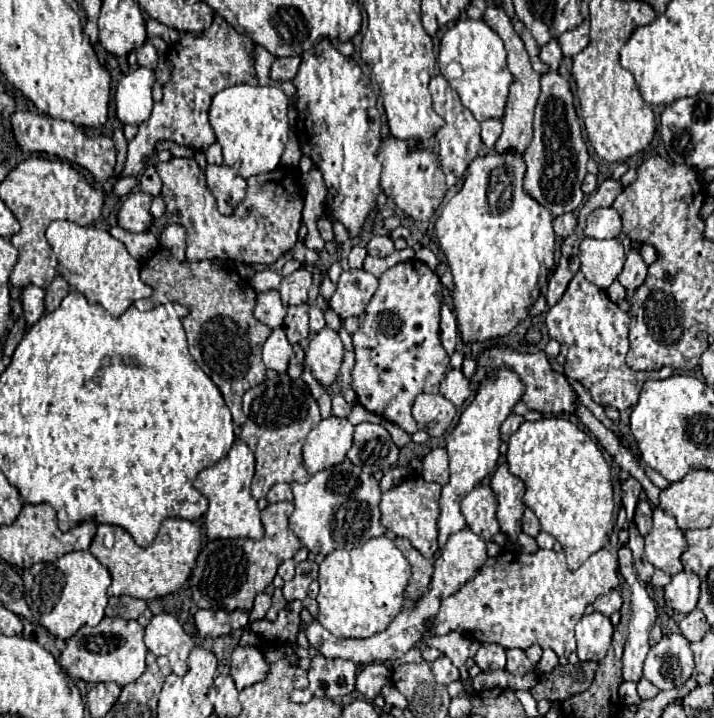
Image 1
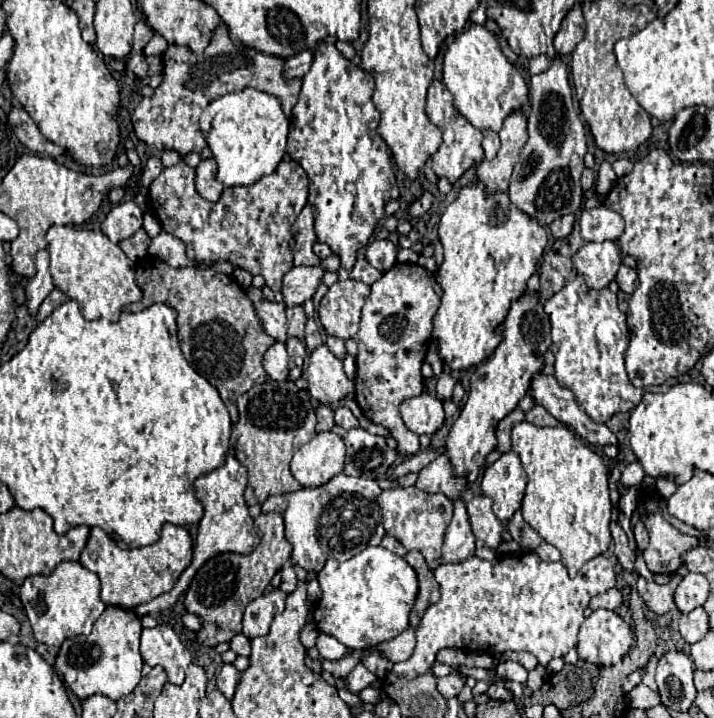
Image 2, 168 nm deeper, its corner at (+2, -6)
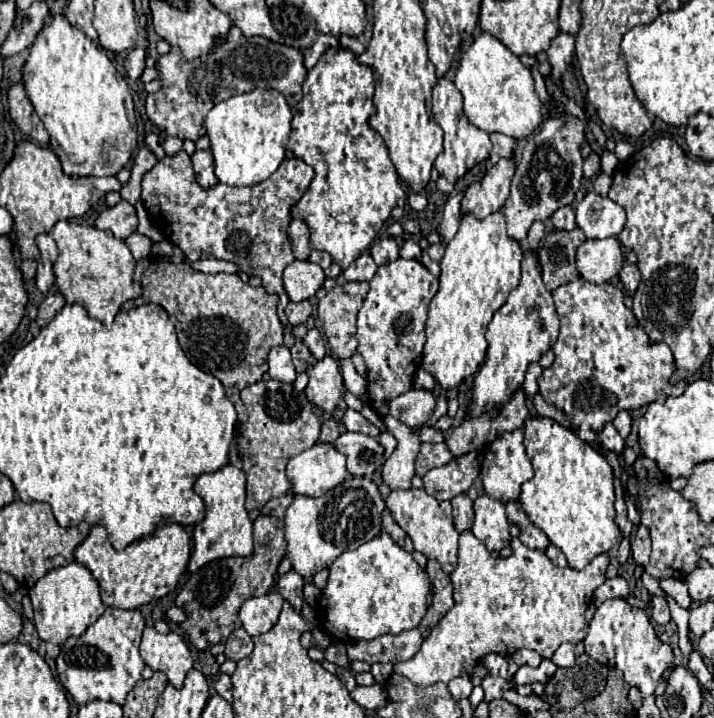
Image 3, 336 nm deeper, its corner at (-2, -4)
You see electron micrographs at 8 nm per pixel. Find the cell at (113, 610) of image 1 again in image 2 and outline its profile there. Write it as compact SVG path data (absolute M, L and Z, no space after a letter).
M227 456L225 464L209 474L203 474L195 480L195 496L201 500L203 508L205 508L205 514L199 522L199 532L197 532L197 538L195 538L195 548L193 548L193 560L191 564L187 566L187 570L179 576L177 584L173 586L171 592L167 594L161 594L159 598L143 604L143 606L137 606L135 612L139 616L145 616L145 614L151 614L151 612L161 612L169 606L175 604L175 600L179 598L179 594L183 594L187 590L187 586L191 584L191 578L193 574L213 556L217 554L225 554L225 552L235 552L235 554L249 554L257 544L259 544L259 538L253 530L253 518L249 516L249 510L247 510L247 504L243 500L243 492L245 492L245 486L247 486L247 468L235 458L235 456Z

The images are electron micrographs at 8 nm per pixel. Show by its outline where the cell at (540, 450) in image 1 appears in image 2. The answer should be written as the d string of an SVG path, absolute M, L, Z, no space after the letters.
M521 422L513 426L511 438L529 478L521 504L523 518L545 542L561 552L563 564L573 578L585 562L603 554L611 544L611 498L605 460L563 424L539 428L531 422Z

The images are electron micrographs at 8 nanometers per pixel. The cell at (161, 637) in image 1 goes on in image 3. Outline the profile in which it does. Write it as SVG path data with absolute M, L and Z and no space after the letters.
M151 626L143 630L141 658L153 670L165 672L175 688L183 688L185 674L193 668L193 658L185 640L175 632L159 634Z

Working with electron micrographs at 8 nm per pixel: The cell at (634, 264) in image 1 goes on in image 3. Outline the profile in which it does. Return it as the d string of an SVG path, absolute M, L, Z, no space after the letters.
M625 264L619 272L619 278L625 286L625 290L629 292L635 292L637 286L639 286L639 280L641 280L641 274L639 274L639 268L635 264Z

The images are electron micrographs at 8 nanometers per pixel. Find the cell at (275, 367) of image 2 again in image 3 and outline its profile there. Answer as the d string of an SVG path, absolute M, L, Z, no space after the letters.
M275 346L269 352L269 376L279 382L295 382L295 368L287 346Z

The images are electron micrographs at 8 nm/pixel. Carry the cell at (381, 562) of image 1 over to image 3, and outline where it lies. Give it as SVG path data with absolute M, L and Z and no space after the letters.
M381 532L377 538L365 542L357 550L343 552L329 568L329 580L319 597L317 620L321 630L339 642L357 642L357 640L373 640L383 634L401 634L405 630L415 628L427 610L429 596L429 578L425 570L413 560L409 552L399 548L387 532Z

